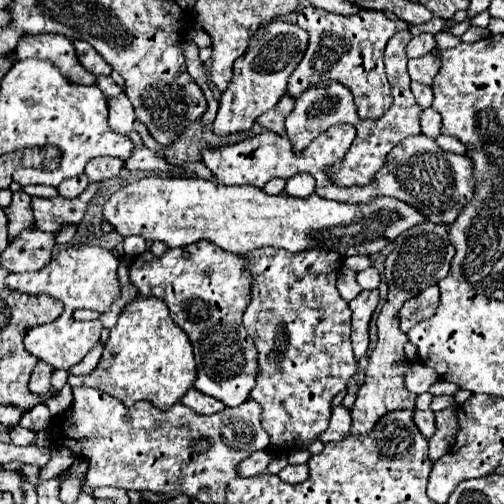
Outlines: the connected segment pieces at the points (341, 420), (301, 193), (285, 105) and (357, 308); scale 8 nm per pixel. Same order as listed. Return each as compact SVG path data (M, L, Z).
M342 404L334 406L328 430L324 432L324 436L320 436L320 442L324 442L324 444L328 444L328 442L340 442L340 440L344 440L350 434L350 428L352 428L350 408L346 408Z
M302 172L302 174L296 174L296 176L288 178L284 190L286 190L288 196L308 198L310 194L314 194L314 180L312 180L312 176L308 176L306 172Z
M284 96L272 110L264 112L260 118L258 118L258 124L264 126L266 130L278 134L278 136L284 136L286 130L284 130L284 120L286 116L294 110L294 100L290 96Z
M362 290L354 300L348 302L352 310L352 348L354 356L360 358L368 350L368 322L380 300L378 290Z

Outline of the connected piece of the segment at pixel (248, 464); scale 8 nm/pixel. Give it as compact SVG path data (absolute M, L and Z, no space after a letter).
M266 450L254 452L252 456L248 456L246 462L242 462L240 476L256 476L256 474L262 474L268 468L268 464L272 462L272 458L274 456L270 452L266 452Z

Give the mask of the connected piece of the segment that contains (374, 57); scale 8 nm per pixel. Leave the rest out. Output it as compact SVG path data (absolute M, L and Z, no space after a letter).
M306 6L298 12L296 24L310 34L310 44L302 62L288 80L288 94L292 98L300 96L300 92L306 92L310 86L318 86L322 82L332 80L342 82L352 92L356 108L364 118L382 116L390 108L392 94L384 72L382 52L386 42L396 32L408 28L406 22L388 20L384 12L376 10L360 10L354 16L340 16L322 8Z

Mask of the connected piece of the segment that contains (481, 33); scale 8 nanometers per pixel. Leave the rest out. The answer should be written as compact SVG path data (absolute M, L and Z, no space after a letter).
M470 26L462 36L460 36L460 40L465 43L474 43L478 40L481 40L490 35L490 32L487 28L479 28Z

